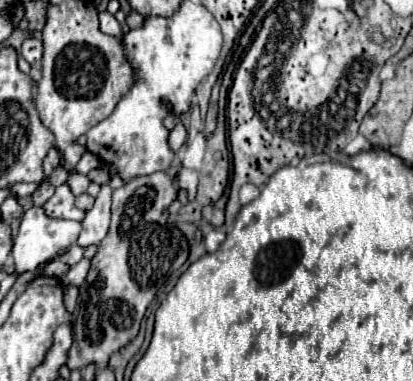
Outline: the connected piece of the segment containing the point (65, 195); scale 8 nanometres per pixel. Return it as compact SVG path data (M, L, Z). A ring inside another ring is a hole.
M63 183L57 187L55 195L43 205L45 213L51 217L59 217L59 219L85 219L85 213L81 209L75 207L75 195L69 191L69 187Z

